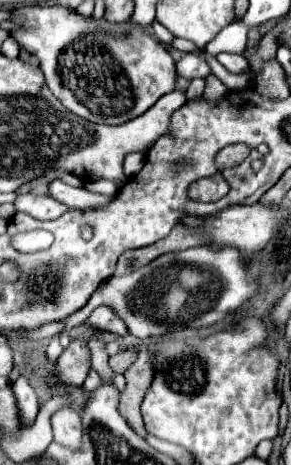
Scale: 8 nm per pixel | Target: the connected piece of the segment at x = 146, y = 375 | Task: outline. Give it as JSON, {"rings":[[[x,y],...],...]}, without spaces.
{"rings":[[[142,351],[136,359],[134,365],[128,367],[128,371],[124,373],[126,377],[126,387],[120,393],[120,403],[118,403],[118,411],[122,417],[126,417],[128,425],[138,431],[138,437],[146,437],[146,429],[142,423],[142,415],[140,415],[140,403],[146,395],[146,389],[152,383],[152,355]]]}

